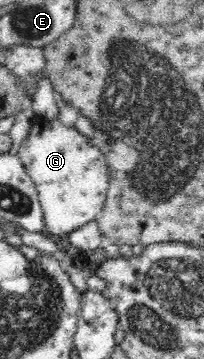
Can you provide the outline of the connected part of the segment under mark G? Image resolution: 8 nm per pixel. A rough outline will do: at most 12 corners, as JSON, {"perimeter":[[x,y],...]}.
{"perimeter":[[32,117],[17,156],[46,231],[106,203],[106,157],[59,119]]}

